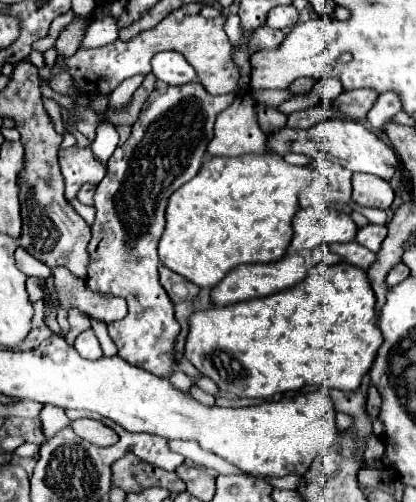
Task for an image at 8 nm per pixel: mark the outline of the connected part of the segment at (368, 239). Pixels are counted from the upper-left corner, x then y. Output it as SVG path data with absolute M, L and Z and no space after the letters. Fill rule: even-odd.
M369 223L369 225L365 225L357 231L355 241L365 245L369 251L377 253L381 249L381 243L385 241L385 237L387 237L387 227L385 225L371 225Z

